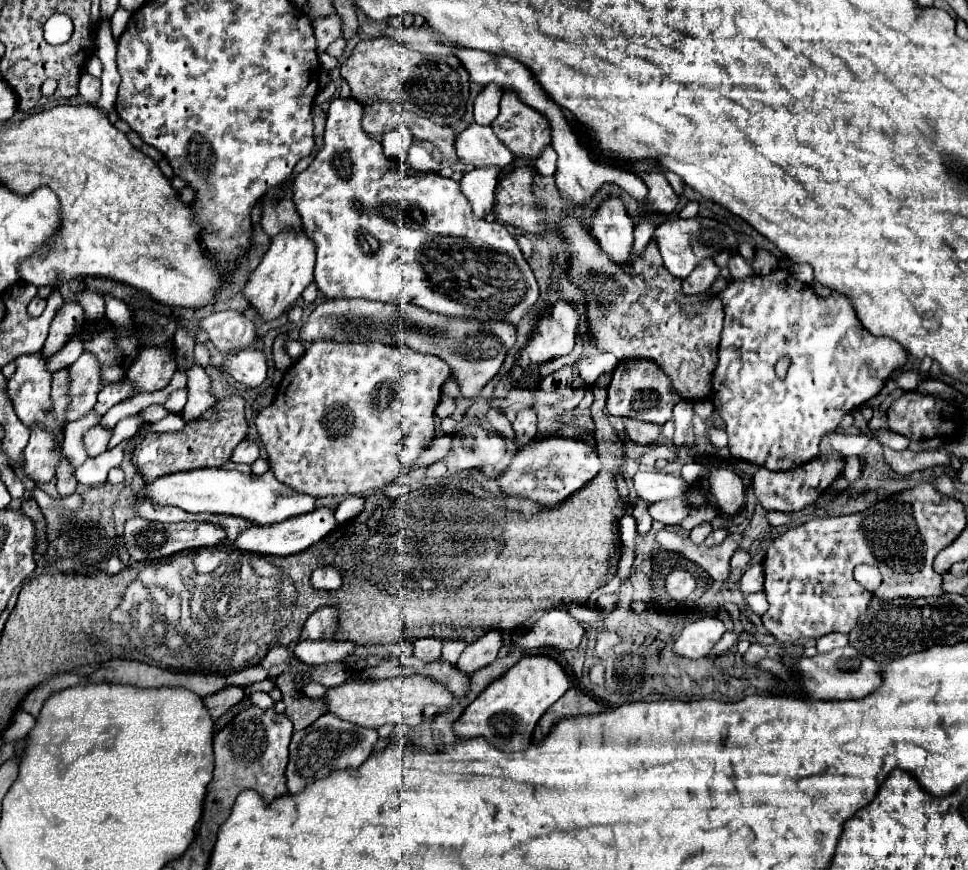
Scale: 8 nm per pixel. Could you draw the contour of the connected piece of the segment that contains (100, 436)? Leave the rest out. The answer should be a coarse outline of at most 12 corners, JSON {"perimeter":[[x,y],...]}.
{"perimeter":[[100,425],[84,433],[88,457],[104,453],[112,431]]}

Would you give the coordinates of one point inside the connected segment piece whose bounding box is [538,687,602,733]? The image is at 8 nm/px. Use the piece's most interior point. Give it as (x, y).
(573, 702)

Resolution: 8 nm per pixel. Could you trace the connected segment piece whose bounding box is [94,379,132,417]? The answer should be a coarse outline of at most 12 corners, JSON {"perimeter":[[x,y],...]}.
{"perimeter":[[128,379],[104,387],[98,393],[94,413],[106,415],[112,405],[132,393]]}

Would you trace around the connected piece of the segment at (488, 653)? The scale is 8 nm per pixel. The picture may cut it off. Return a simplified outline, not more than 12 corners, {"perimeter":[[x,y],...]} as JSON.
{"perimeter":[[490,631],[460,655],[458,671],[472,675],[498,657],[502,639]]}

